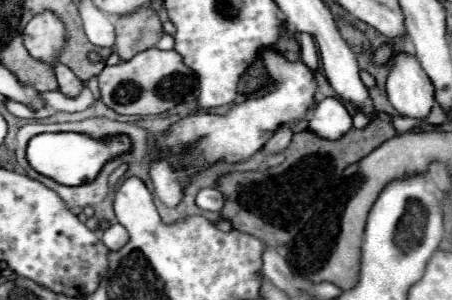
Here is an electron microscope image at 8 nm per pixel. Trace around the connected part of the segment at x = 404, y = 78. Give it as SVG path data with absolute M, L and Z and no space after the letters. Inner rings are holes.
M399 52L391 58L387 96L401 116L425 118L435 104L433 86L413 54Z

